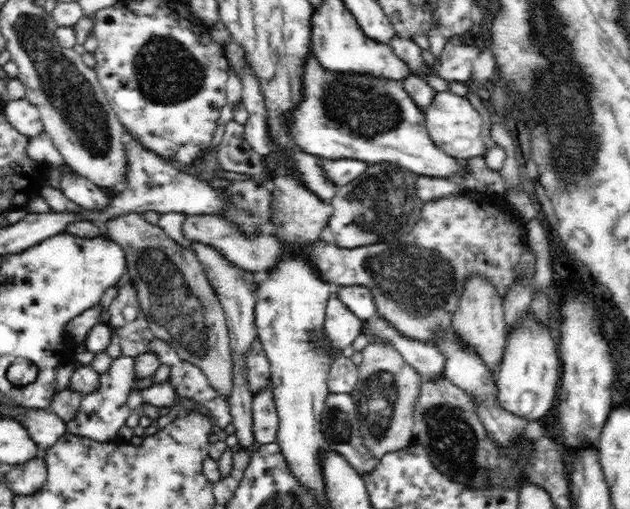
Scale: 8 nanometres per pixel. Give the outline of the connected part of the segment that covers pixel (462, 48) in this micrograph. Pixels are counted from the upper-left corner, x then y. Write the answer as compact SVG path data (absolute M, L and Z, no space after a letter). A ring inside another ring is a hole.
M447 40L441 56L437 60L439 77L449 82L466 83L471 79L473 63L480 54L480 49L471 45L451 43Z

